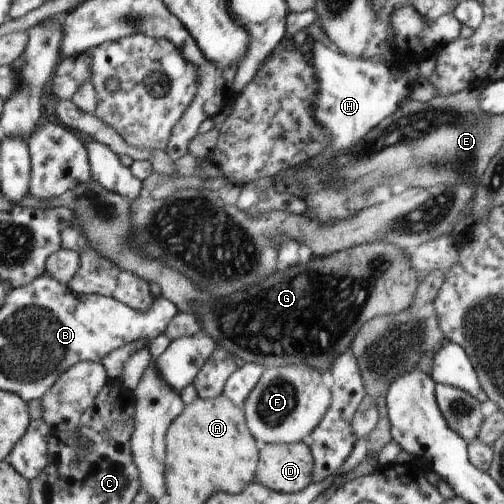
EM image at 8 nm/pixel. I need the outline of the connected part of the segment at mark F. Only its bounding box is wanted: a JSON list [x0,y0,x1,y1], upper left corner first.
[243,366,332,445]

